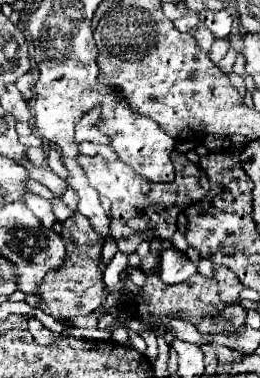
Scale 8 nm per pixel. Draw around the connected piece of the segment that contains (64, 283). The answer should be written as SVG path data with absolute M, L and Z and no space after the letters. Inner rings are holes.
M75 213L67 221L63 221L63 231L61 237L67 245L67 259L59 269L53 269L45 279L43 285L39 287L39 301L41 309L55 319L63 317L75 317L75 315L89 315L97 307L103 305L105 301L105 291L103 291L103 271L99 271L99 259L101 259L101 245L103 239L91 229L89 221L81 215ZM89 241L99 241L99 243L89 243Z

